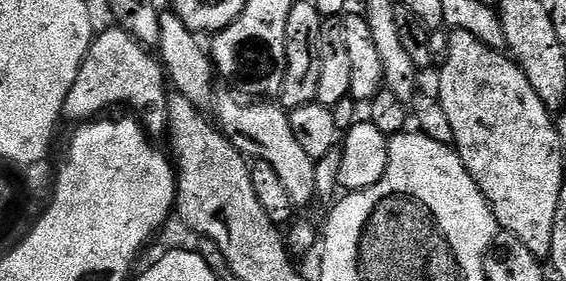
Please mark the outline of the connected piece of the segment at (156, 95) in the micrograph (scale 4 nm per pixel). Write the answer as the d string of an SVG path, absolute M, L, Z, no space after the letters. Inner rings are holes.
M112 27L113 29L105 29L96 34L91 43L91 47L87 51L87 55L83 59L83 63L77 72L75 83L71 87L71 91L65 100L64 120L72 123L84 123L92 121L104 114L112 105L130 105L132 112L136 114L145 132L150 135L156 133L164 134L169 123L169 98L171 96L170 86L167 84L167 74L164 67L161 66L160 60L156 56L153 57L148 48L140 45L133 36L120 27Z

